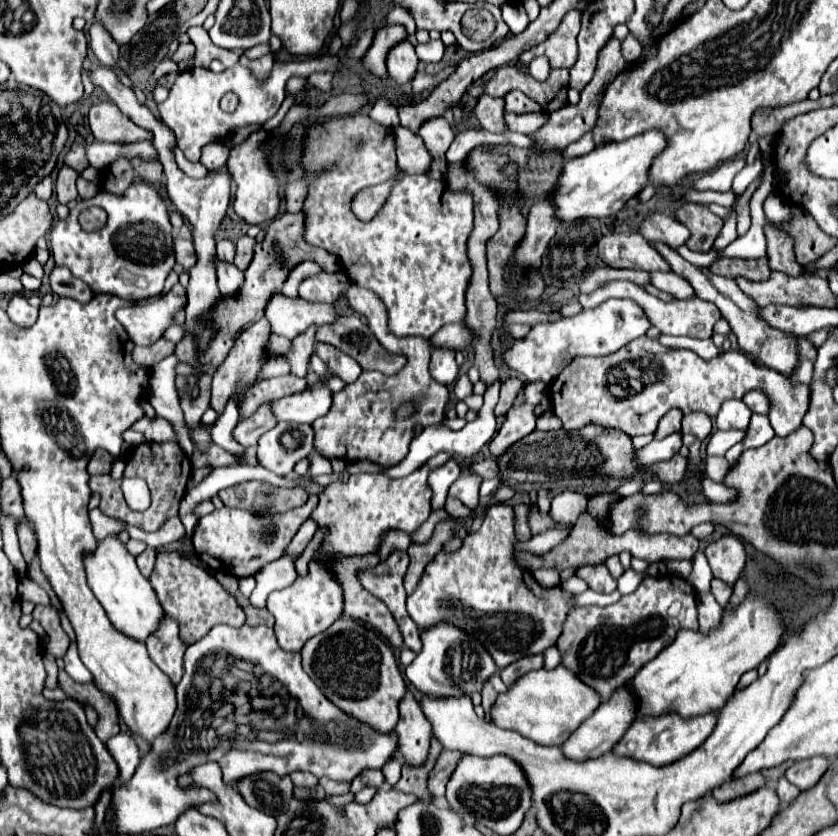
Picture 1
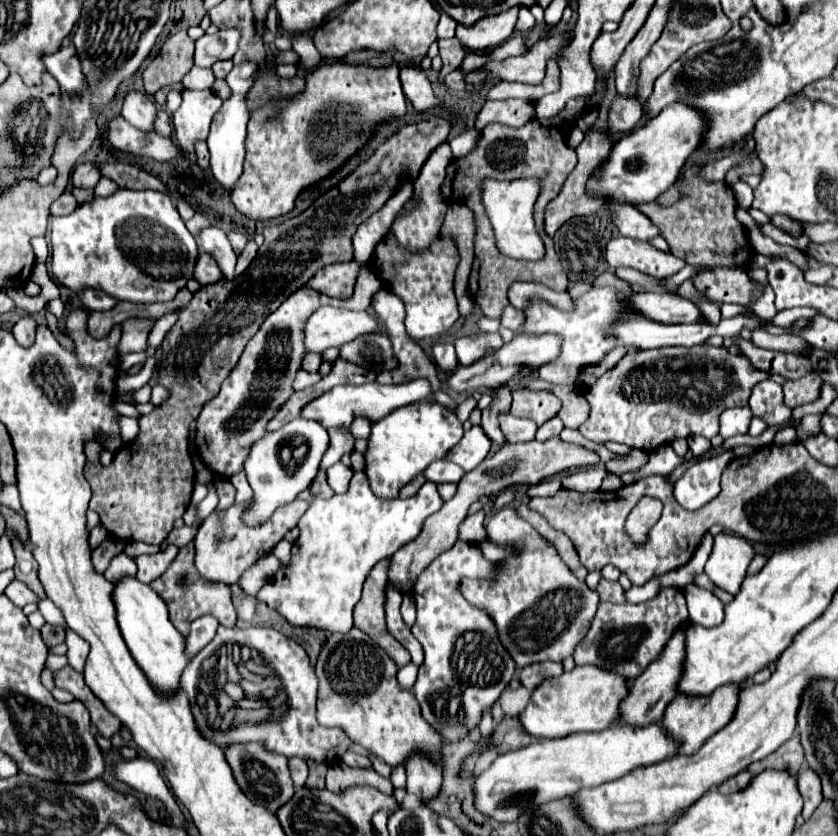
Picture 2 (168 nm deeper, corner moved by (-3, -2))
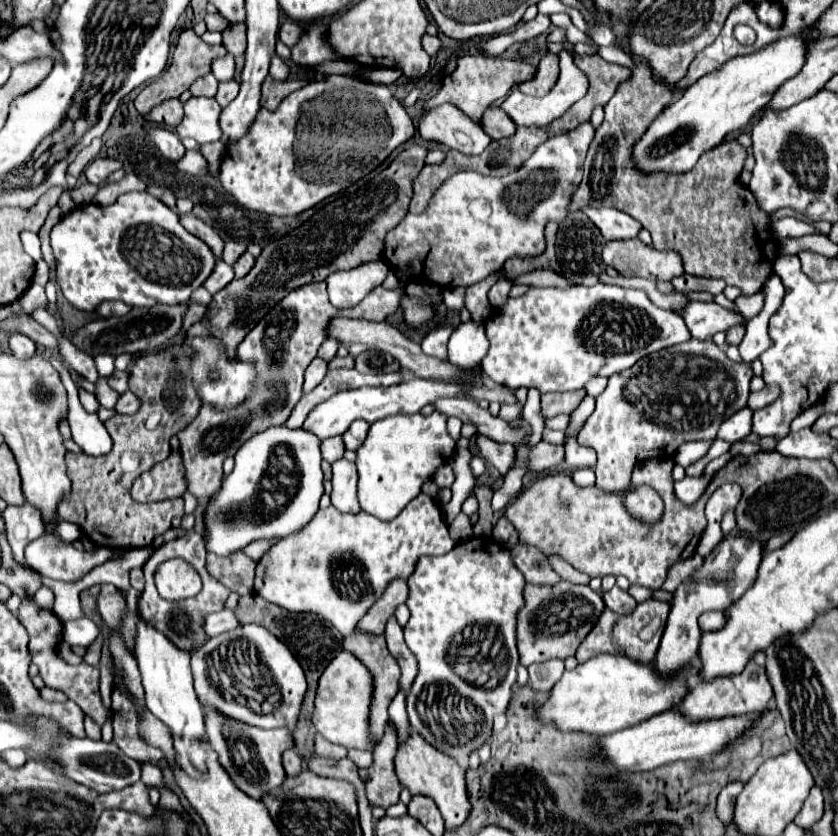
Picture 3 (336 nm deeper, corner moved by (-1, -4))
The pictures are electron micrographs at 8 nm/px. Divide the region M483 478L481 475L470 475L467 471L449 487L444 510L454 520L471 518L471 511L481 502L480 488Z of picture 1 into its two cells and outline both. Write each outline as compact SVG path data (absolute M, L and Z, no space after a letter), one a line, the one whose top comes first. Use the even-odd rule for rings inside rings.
M467 471L449 487L448 496L459 498L469 509L474 509L481 502L480 488L483 478L481 475L470 475Z
M448 496L446 498L444 510L446 510L447 515L450 515L454 520L460 518L471 518L472 509L469 509L468 506L465 506L465 504L459 500L459 498L454 496Z

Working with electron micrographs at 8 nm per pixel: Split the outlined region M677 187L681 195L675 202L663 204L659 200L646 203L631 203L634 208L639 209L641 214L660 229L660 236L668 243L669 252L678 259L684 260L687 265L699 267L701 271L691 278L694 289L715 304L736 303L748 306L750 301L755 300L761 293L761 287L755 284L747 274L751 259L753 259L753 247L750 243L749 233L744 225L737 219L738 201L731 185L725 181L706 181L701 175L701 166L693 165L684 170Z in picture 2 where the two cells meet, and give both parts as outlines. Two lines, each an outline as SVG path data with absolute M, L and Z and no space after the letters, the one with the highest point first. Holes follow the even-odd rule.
M693 165L684 170L677 187L679 187L681 195L675 202L663 204L659 200L653 200L641 204L631 203L631 205L639 209L641 214L647 216L660 229L659 235L668 243L669 252L678 259L684 260L687 265L704 270L722 267L748 271L754 251L749 233L737 219L738 201L736 201L731 185L725 181L706 181L701 175L701 166Z
M701 269L691 280L700 295L719 305L732 302L747 307L761 293L761 287L740 269Z

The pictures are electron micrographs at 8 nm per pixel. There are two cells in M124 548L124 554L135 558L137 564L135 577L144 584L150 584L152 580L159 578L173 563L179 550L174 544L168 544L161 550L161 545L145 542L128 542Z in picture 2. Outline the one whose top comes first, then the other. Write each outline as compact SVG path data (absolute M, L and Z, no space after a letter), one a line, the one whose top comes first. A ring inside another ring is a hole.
M128 542L124 547L123 553L131 558L136 558L141 555L151 555L161 552L161 545L146 544L145 542Z
M168 544L161 552L137 556L135 558L137 564L136 579L144 584L150 584L152 580L159 578L173 563L178 550L179 547L174 544Z

